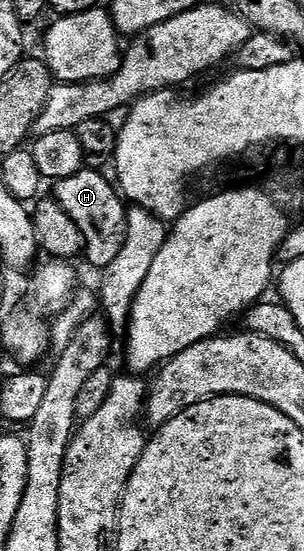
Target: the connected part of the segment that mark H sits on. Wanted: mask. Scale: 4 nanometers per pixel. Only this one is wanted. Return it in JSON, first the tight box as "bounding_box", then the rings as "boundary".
{"bounding_box":[54,167,127,271],"boundary":[[[85,167],[70,175],[70,179],[55,182],[54,196],[61,212],[72,219],[75,230],[80,234],[86,246],[86,257],[97,271],[103,271],[114,263],[125,241],[127,231],[127,204],[117,186],[104,178],[103,172]]]}

